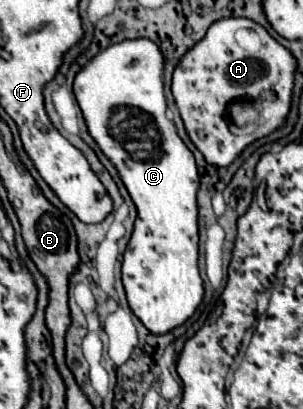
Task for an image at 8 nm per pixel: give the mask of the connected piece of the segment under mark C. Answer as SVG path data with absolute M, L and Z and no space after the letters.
M137 38L137 40L123 40L119 44L113 44L105 50L101 50L77 76L75 76L75 84L73 84L73 92L75 98L83 110L89 134L95 138L95 142L101 146L101 150L105 152L105 156L117 166L121 180L125 182L135 206L137 206L137 220L135 220L135 230L133 236L127 244L127 250L123 254L123 286L127 292L127 300L129 300L129 308L133 310L133 314L145 324L145 328L153 334L165 334L177 326L181 326L189 316L193 316L193 312L197 310L197 306L203 300L203 280L199 276L199 268L197 268L197 256L199 256L199 234L197 234L197 190L199 190L199 172L197 172L197 164L195 164L195 156L193 152L185 146L185 142L179 138L175 124L167 118L167 102L165 102L165 94L163 94L163 68L165 68L165 58L159 50L159 46L149 40L149 38Z

